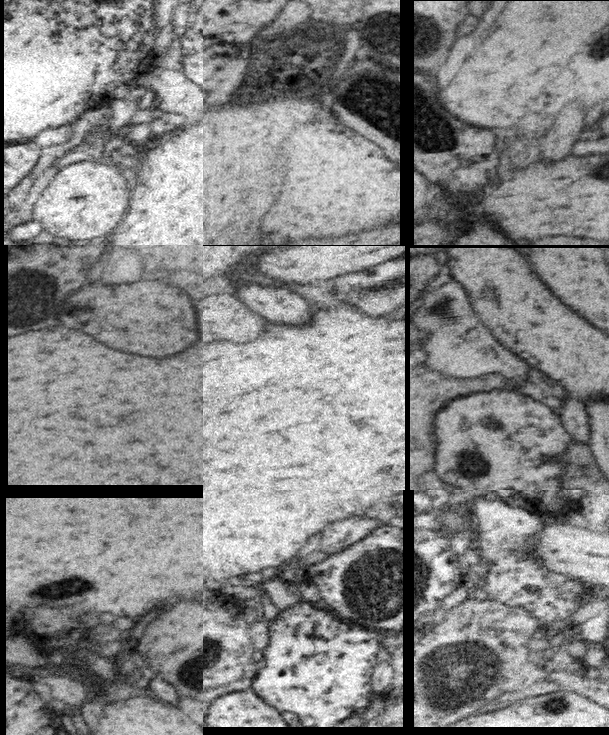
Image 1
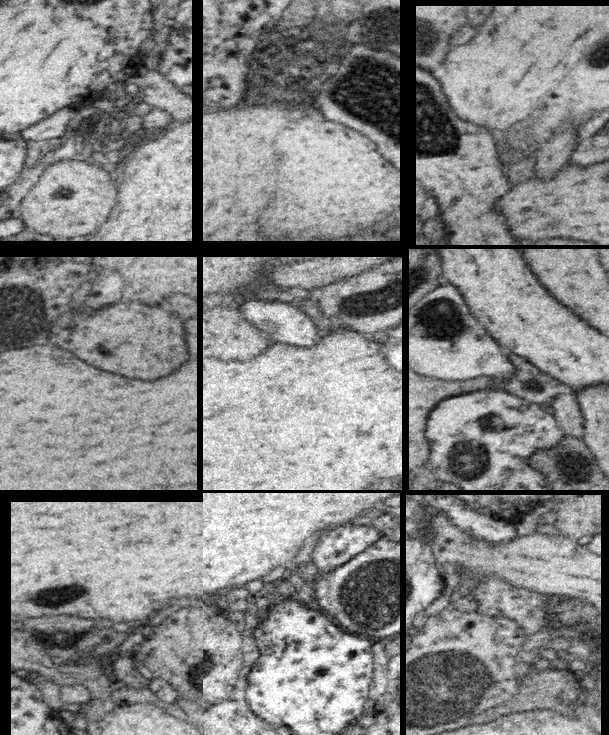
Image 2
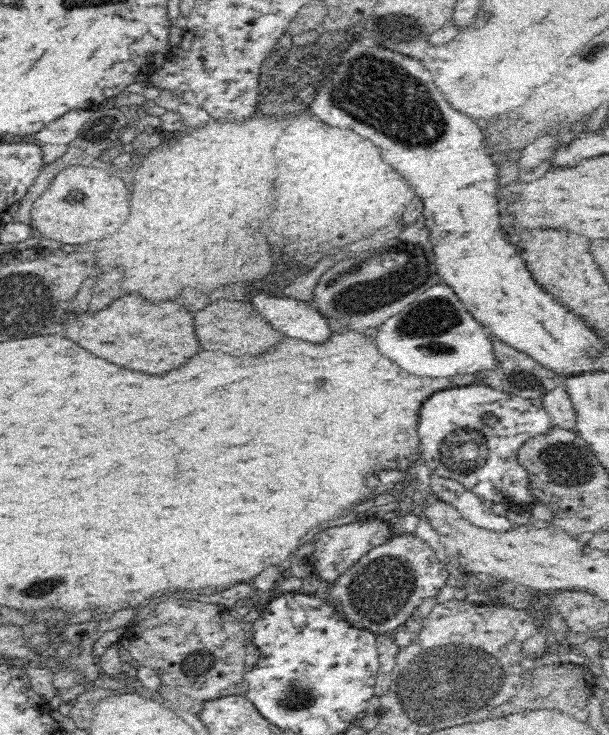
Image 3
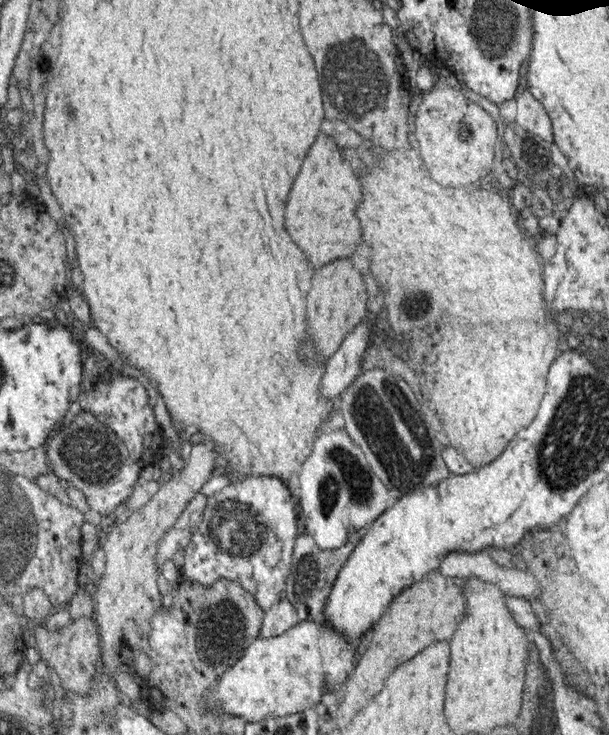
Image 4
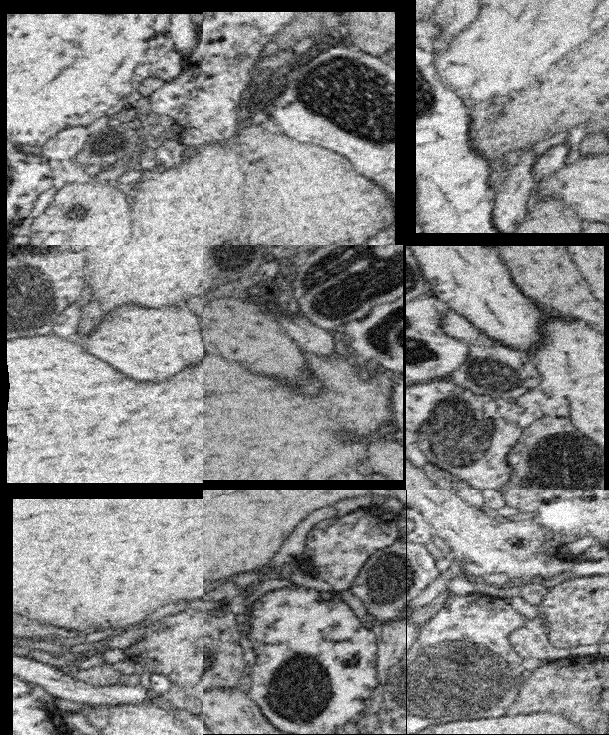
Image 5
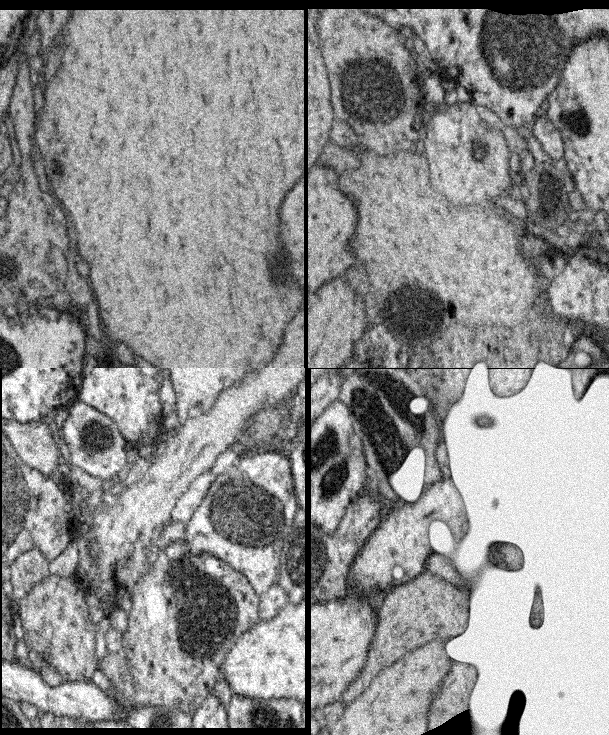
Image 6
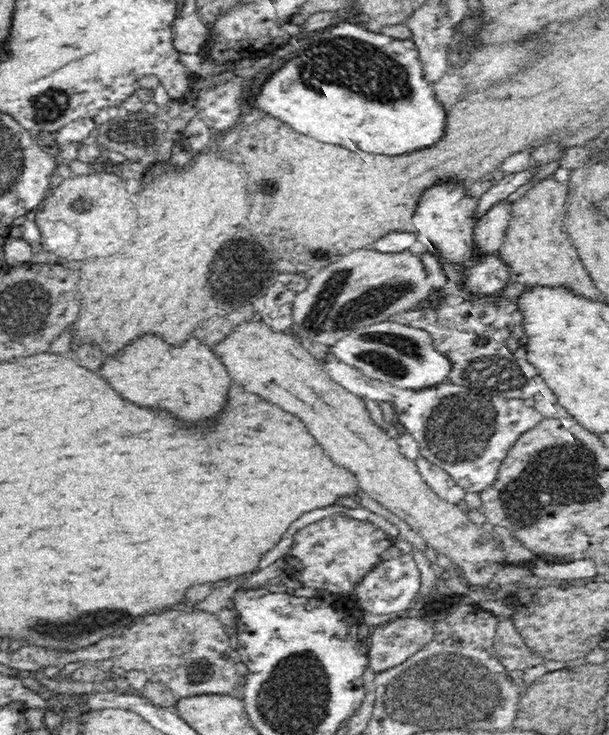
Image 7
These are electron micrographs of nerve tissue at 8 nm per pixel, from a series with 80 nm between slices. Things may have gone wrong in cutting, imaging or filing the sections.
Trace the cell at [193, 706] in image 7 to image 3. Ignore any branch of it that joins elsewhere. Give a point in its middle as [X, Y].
[233, 723]

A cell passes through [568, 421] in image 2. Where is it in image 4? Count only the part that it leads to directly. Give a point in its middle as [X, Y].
[283, 617]

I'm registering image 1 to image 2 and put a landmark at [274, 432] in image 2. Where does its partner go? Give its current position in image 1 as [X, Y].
[276, 421]

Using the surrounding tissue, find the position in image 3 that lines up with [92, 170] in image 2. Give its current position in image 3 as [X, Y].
[103, 174]

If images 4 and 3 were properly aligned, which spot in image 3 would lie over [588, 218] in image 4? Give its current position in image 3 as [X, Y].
[168, 77]

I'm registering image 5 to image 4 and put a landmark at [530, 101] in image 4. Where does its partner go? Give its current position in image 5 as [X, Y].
[49, 146]

